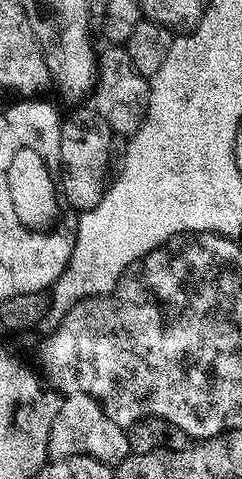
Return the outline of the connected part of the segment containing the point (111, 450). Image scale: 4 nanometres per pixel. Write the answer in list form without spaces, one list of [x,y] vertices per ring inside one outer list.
[[[84,392],[70,393],[60,403],[57,414],[51,419],[47,450],[55,458],[92,456],[94,460],[104,462],[118,462],[132,455],[129,440],[121,425],[110,420],[103,407]]]

